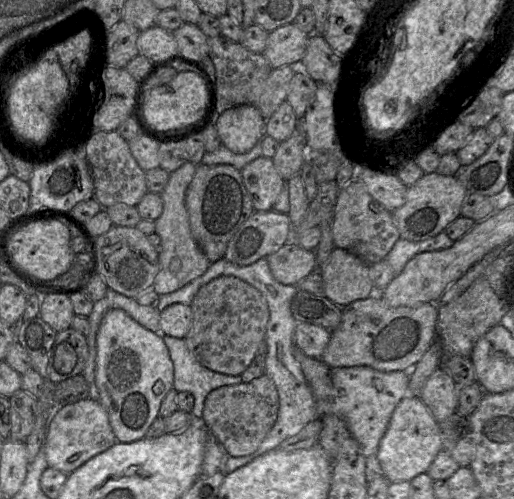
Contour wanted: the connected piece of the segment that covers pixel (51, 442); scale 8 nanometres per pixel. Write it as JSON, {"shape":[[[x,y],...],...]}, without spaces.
{"shape":[[[86,398],[59,407],[52,416],[44,441],[46,461],[49,467],[70,474],[116,442],[107,412],[101,403]]]}

